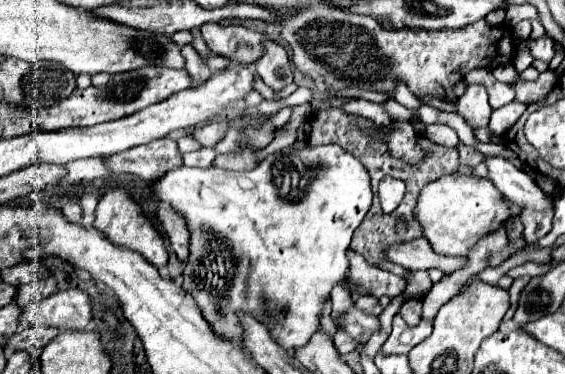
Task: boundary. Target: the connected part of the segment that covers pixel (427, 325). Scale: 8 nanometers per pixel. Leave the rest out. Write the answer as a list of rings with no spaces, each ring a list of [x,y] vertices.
[[[400,314],[392,320],[392,332],[382,346],[382,354],[408,354],[418,342],[428,338],[432,332],[432,322],[420,322],[418,326],[406,326]]]

